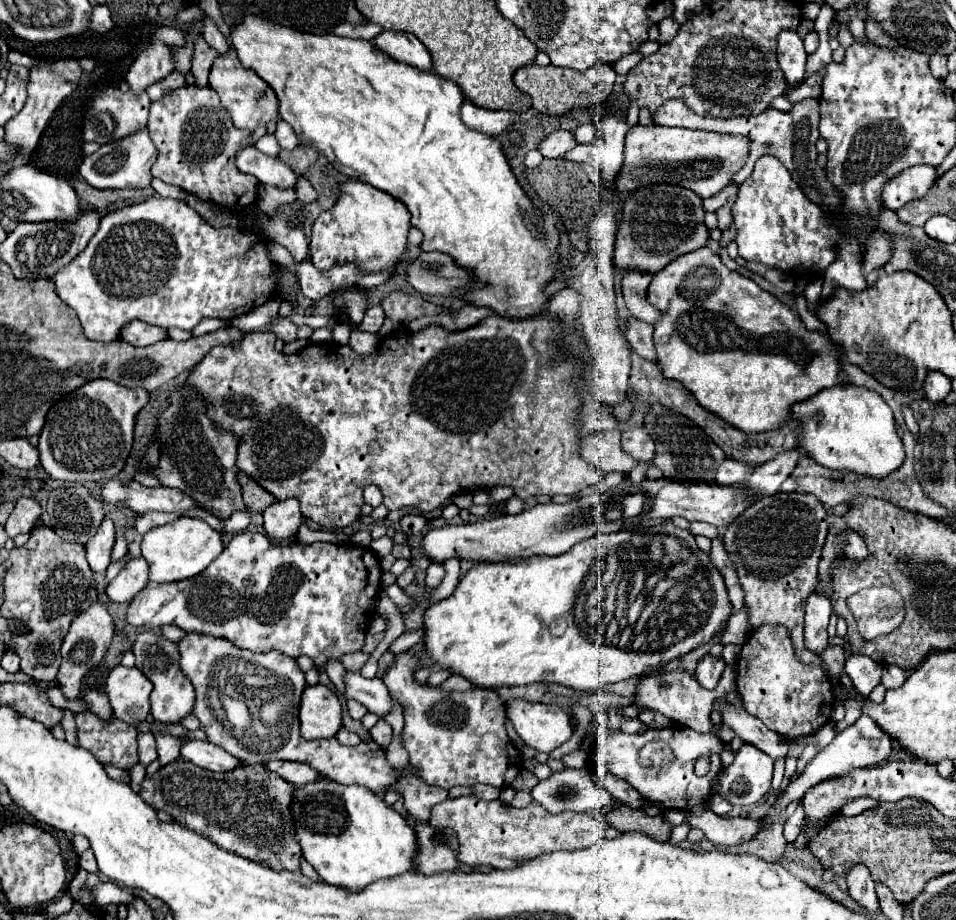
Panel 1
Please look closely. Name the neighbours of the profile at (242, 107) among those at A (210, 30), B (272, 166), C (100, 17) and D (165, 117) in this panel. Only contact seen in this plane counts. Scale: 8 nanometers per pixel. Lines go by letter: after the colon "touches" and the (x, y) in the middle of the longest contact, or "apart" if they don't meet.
A: touches (225, 51)
B: apart
C: apart
D: touches (227, 110)

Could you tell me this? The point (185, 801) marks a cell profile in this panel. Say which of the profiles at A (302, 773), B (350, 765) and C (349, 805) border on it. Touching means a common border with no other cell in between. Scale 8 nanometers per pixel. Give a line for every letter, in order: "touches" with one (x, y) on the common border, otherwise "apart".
A: touches (278, 775)
B: touches (252, 764)
C: touches (293, 823)

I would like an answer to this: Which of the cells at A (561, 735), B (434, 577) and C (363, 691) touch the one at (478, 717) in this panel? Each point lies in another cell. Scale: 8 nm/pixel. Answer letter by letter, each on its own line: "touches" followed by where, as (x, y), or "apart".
A: touches (505, 710)
B: apart
C: touches (387, 689)

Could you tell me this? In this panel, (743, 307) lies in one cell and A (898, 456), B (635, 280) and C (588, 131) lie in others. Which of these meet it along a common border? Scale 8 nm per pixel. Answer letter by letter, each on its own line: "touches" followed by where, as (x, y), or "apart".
A: touches (812, 396)
B: touches (650, 302)
C: apart

